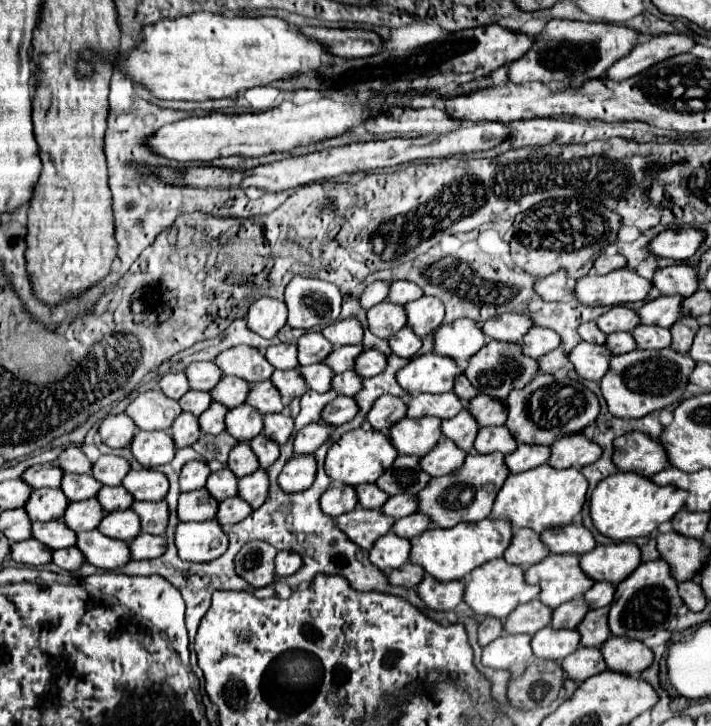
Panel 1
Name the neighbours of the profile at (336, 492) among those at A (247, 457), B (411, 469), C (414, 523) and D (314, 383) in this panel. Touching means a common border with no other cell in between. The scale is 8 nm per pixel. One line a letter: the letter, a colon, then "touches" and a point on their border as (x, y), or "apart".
A: apart
B: apart
C: apart
D: apart

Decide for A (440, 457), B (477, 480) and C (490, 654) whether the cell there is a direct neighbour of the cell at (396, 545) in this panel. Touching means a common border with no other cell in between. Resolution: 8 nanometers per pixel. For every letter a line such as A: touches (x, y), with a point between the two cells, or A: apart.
A: apart
B: apart
C: apart

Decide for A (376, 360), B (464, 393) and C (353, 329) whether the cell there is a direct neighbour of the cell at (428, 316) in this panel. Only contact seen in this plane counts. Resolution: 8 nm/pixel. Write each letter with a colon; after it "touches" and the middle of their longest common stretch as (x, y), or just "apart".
A: apart
B: apart
C: apart

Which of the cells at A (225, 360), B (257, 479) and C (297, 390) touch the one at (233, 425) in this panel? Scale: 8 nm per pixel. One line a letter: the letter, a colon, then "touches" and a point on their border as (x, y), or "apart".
A: apart
B: apart
C: apart

